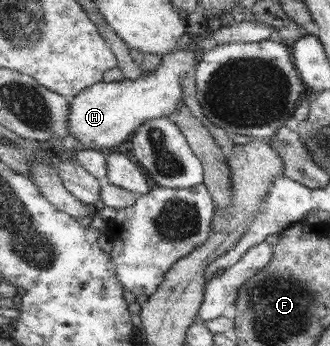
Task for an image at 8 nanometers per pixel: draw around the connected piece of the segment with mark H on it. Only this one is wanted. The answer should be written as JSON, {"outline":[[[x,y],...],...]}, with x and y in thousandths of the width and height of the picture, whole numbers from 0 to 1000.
{"outline":[[[630,87],[558,145],[503,153],[494,162],[494,182],[430,225],[376,228],[370,237],[315,231],[252,260],[212,295],[212,390],[227,393],[261,431],[345,428],[345,422],[370,416],[376,405],[394,405],[400,387],[412,384],[439,353],[506,338],[527,321],[542,321],[542,301],[552,295],[545,223],[558,220],[564,208],[591,202],[624,133],[636,136],[627,118],[639,116],[639,98],[648,90]]]}

